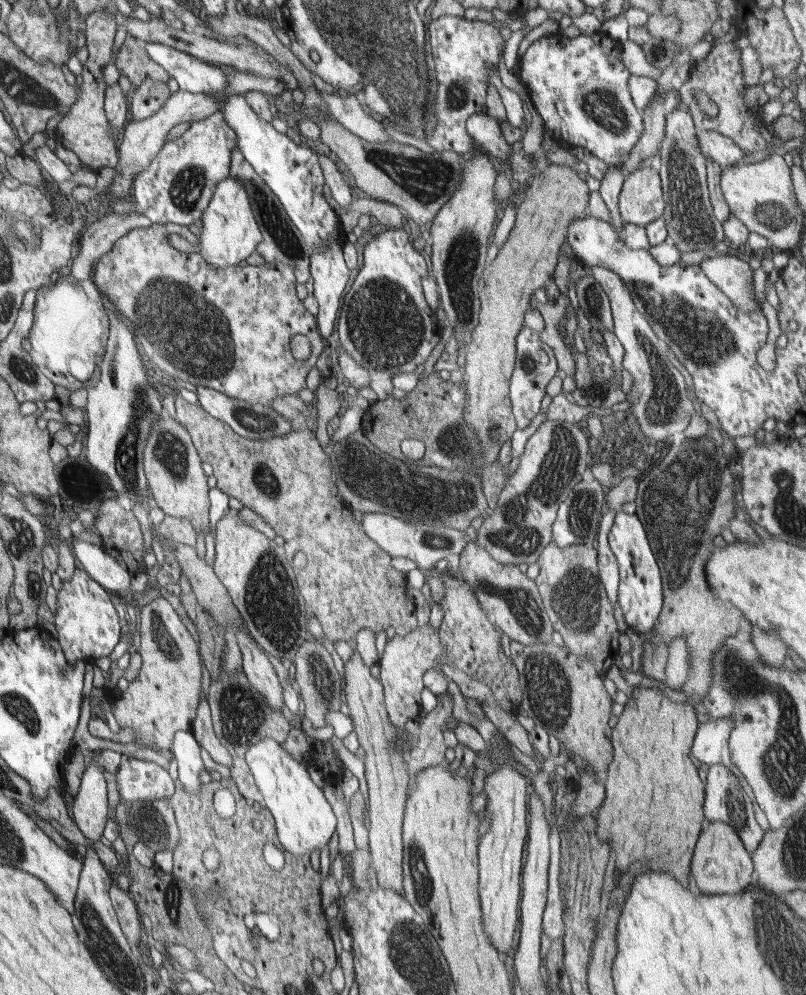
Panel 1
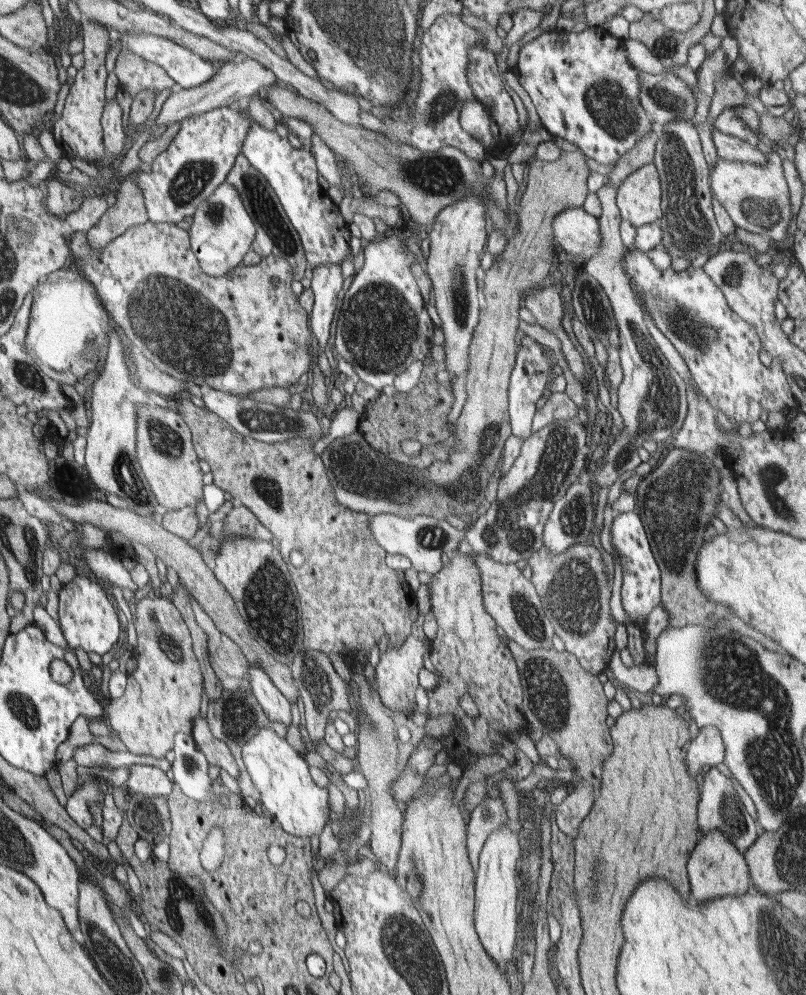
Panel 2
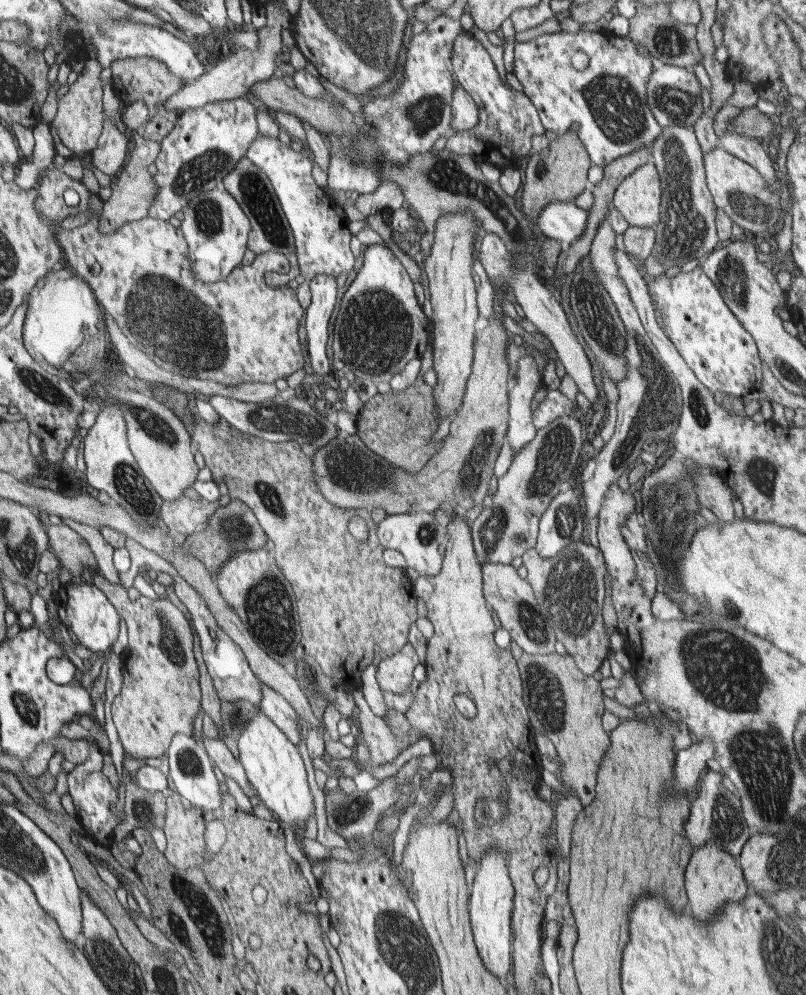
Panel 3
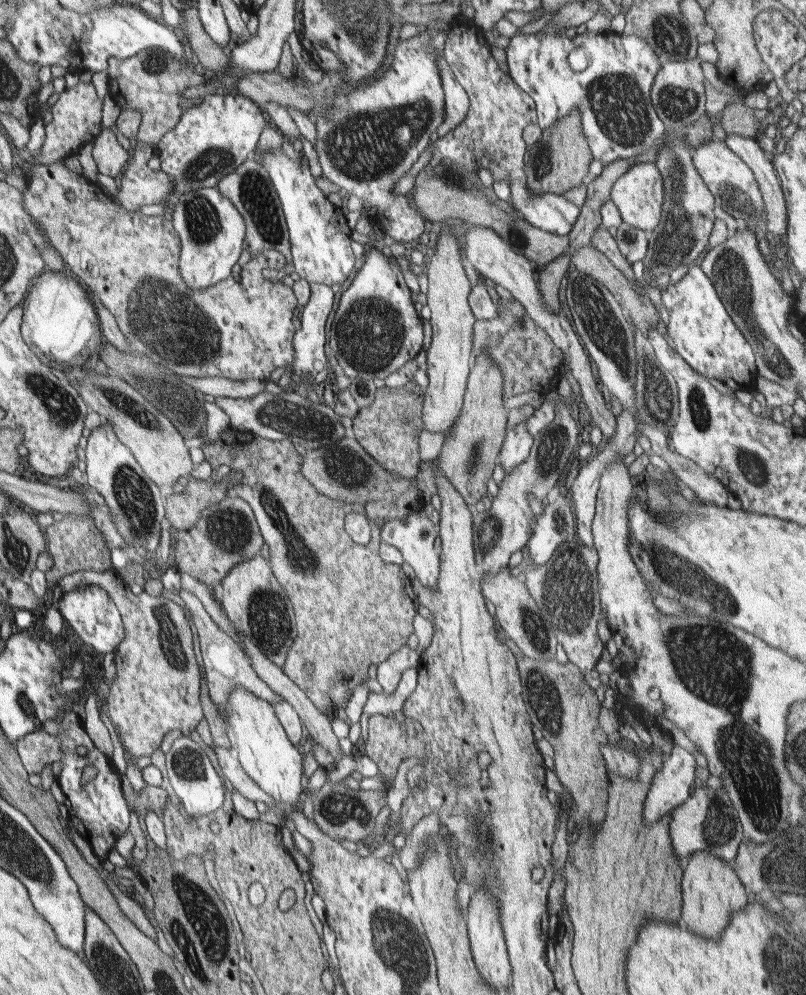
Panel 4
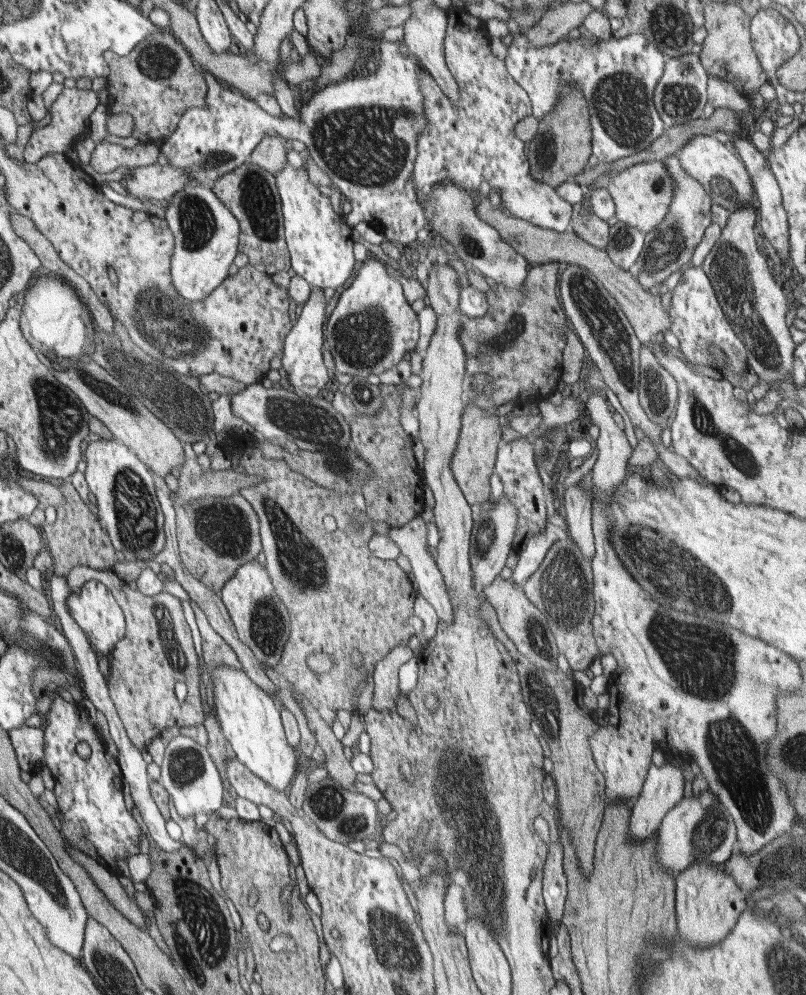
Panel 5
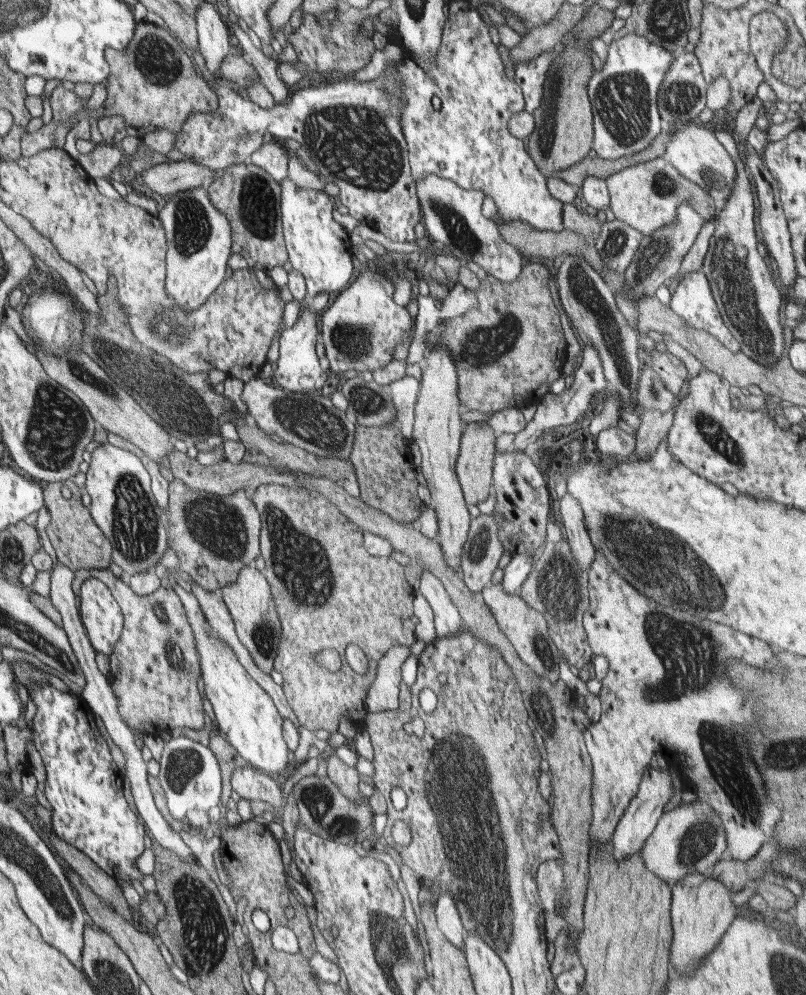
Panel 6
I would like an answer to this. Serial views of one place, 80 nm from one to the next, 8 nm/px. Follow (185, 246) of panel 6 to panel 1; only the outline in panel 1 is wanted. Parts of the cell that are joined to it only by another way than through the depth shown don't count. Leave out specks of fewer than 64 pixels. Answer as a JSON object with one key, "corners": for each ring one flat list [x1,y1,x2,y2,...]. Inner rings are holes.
{"corners":[[232,175,215,186,210,204,202,213,199,225,201,235,196,244,198,253,209,262,210,266,214,265,216,268,240,264,255,252,262,242,262,234,255,215,252,214,248,193,241,180]]}

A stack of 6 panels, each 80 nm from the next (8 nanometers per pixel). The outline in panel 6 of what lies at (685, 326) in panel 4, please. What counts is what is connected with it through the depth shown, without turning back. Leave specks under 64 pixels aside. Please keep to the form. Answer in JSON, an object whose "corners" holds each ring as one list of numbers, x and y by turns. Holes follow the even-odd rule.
{"corners":[[702,270,688,272,675,283,669,306,676,314,680,315,680,318,683,318,683,321,687,326,711,334,732,352,741,351,740,343,734,338,734,335,726,324,724,324,724,319,722,318,720,310,718,310,718,305,714,300,710,283]]}

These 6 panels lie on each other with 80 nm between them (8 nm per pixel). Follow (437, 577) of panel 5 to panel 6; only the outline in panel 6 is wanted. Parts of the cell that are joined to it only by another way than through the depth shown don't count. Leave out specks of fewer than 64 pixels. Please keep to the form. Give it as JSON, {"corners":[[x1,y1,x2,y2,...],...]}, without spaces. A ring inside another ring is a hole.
{"corners":[[423,568,420,576,420,593,429,603,434,614,434,632,436,637,450,637,464,630,463,621,457,607,448,596,442,582]]}

